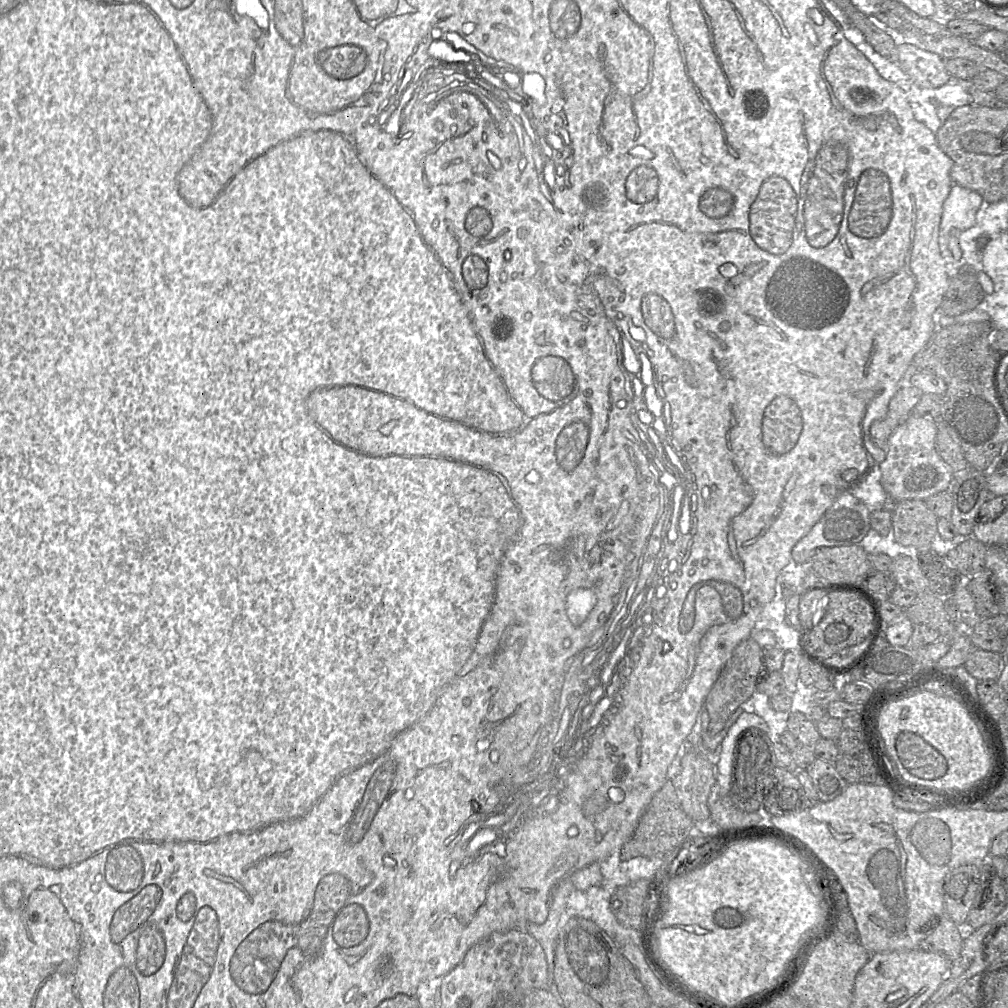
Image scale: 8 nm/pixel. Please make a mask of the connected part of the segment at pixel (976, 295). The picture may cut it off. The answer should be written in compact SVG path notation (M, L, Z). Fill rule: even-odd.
M963 265L958 274L950 279L939 308L942 314L958 316L977 308L985 296L975 269L970 265Z

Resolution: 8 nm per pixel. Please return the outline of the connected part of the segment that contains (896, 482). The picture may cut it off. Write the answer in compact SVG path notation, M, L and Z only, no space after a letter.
M910 413L891 434L887 456L880 463L881 483L888 495L897 501L926 500L933 494L950 490L954 474L935 448L937 423L933 419Z

